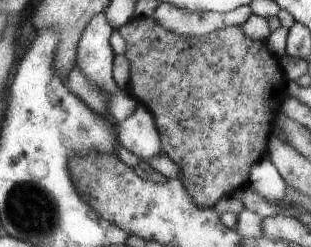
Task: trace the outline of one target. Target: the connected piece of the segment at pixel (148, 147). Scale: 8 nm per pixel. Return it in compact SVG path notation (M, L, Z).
M138 103L127 119L117 123L117 137L119 143L140 160L162 155L153 116L143 104Z

